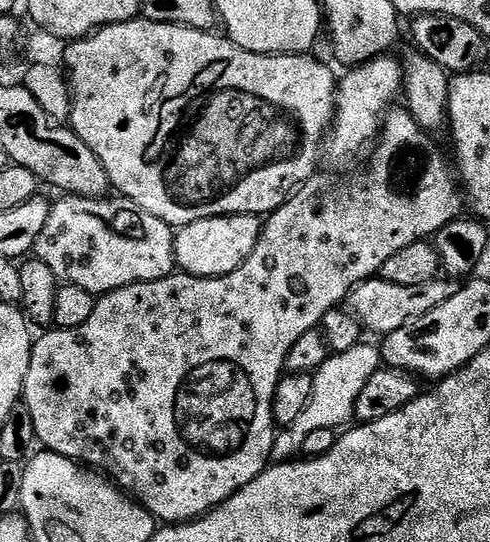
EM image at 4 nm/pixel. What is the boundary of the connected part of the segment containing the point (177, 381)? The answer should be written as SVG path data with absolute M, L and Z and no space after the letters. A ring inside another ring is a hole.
M408 109L401 111L390 110L385 116L384 124L381 128L379 142L372 148L371 156L373 160L369 163L369 172L361 175L358 179L353 179L350 183L341 183L334 191L329 191L322 201L317 195L301 195L294 194L285 200L284 205L273 212L264 220L261 228L261 236L255 245L255 249L251 253L251 257L247 257L247 261L243 265L239 265L239 269L235 269L235 273L227 273L223 277L215 277L214 279L200 279L194 275L186 275L184 273L174 273L168 275L166 279L159 281L151 281L150 283L136 283L135 285L127 285L118 291L108 291L106 295L100 296L95 305L95 313L91 313L91 318L81 327L75 329L49 329L44 332L42 339L38 338L33 344L33 352L31 353L31 365L27 365L27 377L25 378L25 390L23 392L23 406L31 413L31 417L35 421L35 433L37 434L38 444L44 450L54 451L56 455L62 455L68 459L73 459L76 463L80 463L90 469L96 469L98 472L104 473L112 482L116 483L122 491L131 493L132 498L136 499L141 506L146 507L153 518L165 525L174 523L190 523L193 519L200 519L202 515L209 511L214 511L220 503L230 499L235 493L239 493L239 489L243 489L243 485L251 485L251 481L255 481L255 477L259 477L259 473L263 473L265 468L270 466L273 458L273 440L275 438L275 424L273 422L273 398L275 397L275 389L277 383L283 377L285 371L285 362L287 361L287 353L291 353L291 345L295 345L295 341L299 341L299 337L303 337L303 333L318 330L322 326L322 319L329 310L340 308L342 304L348 300L350 293L358 287L363 281L374 278L381 270L383 265L387 265L390 257L395 257L395 253L399 253L399 249L407 249L407 245L418 241L428 240L430 237L436 236L437 232L442 231L451 221L455 221L462 214L461 211L461 195L457 192L457 187L453 184L453 175L449 172L449 163L445 160L445 155L436 147L434 136L429 135L426 131L422 131L413 114Z

